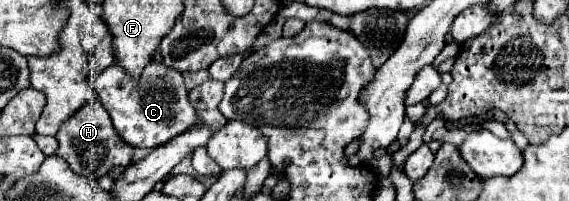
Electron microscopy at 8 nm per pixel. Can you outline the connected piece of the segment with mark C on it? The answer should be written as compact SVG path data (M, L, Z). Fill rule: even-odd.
M114 63L96 79L96 93L112 117L118 135L132 147L140 149L160 147L196 125L206 125L208 129L218 131L228 123L220 111L196 111L188 101L188 91L184 87L182 75L168 67L164 67L162 73L142 73L140 83L136 85L132 77L128 77L128 73L124 73L122 67Z

